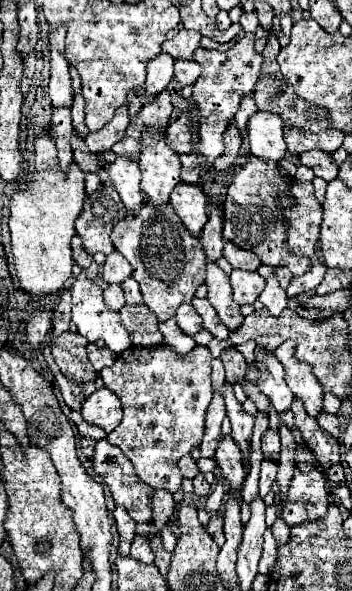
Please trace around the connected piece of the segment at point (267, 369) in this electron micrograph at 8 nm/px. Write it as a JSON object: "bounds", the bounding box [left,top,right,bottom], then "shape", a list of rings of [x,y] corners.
{"bounds":[255,348,293,412],"shape":[[[255,348],[255,362],[259,366],[259,380],[257,386],[259,390],[271,400],[277,412],[285,412],[291,408],[293,394],[289,386],[285,384],[285,370],[283,364],[275,358],[273,352],[267,352],[265,348]]]}

